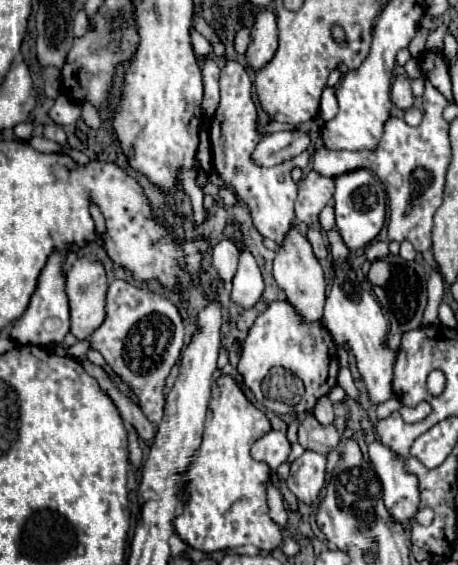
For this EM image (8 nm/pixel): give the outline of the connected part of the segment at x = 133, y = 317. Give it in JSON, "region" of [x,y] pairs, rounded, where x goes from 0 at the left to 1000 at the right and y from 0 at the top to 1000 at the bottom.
{"region":[[[251,496],[251,499],[238,503],[229,552],[234,552],[234,559],[229,559],[225,573],[199,591],[199,602],[194,602],[199,616],[207,616],[225,627],[225,634],[247,651],[247,658],[260,662],[260,669],[282,683],[290,704],[299,708],[303,722],[312,726],[312,733],[343,754],[352,736],[356,736],[356,683],[360,683],[360,673],[365,673],[373,651],[395,637],[400,595],[404,595],[400,566],[395,566],[386,545],[365,527],[343,524],[334,517],[317,517],[317,513],[308,513],[295,503],[282,503],[273,496]]]}

